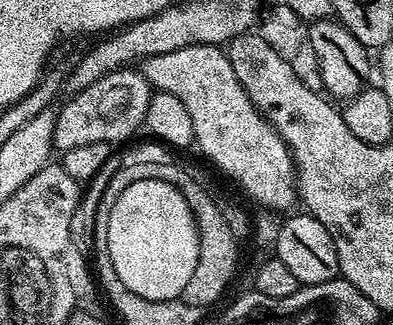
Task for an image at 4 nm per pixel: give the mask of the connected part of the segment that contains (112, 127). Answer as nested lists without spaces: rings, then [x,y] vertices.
[[[128,66],[118,72],[105,74],[105,78],[93,82],[93,86],[74,93],[71,101],[63,109],[58,109],[54,147],[60,153],[65,153],[73,150],[73,146],[85,146],[88,142],[118,145],[118,140],[127,140],[138,128],[144,127],[152,95],[151,83],[144,78],[142,71],[134,67]]]

